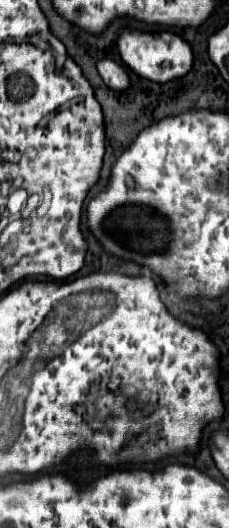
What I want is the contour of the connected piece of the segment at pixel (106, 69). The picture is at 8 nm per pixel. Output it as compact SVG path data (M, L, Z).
M101 59L97 63L97 71L101 75L101 79L105 81L105 85L109 89L115 89L115 91L123 91L127 89L129 85L129 75L125 73L125 69L121 65L117 65L115 61L111 59Z

